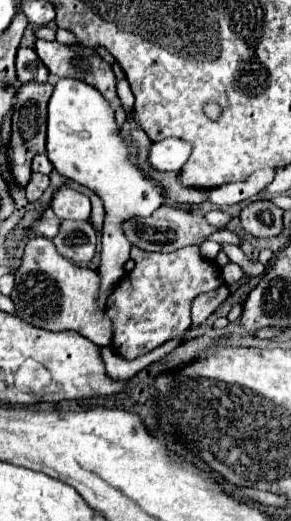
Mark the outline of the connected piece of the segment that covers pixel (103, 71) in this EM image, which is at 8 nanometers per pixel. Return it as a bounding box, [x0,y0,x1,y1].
[34,39,120,109]

